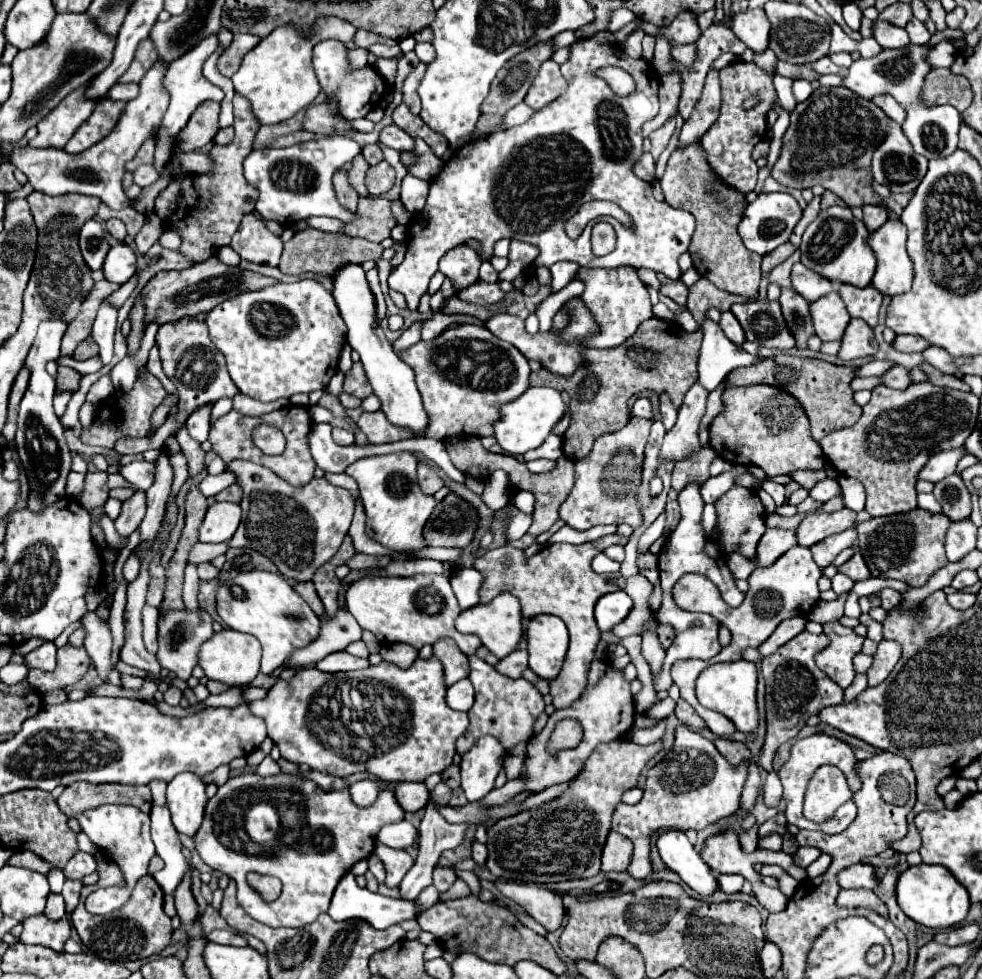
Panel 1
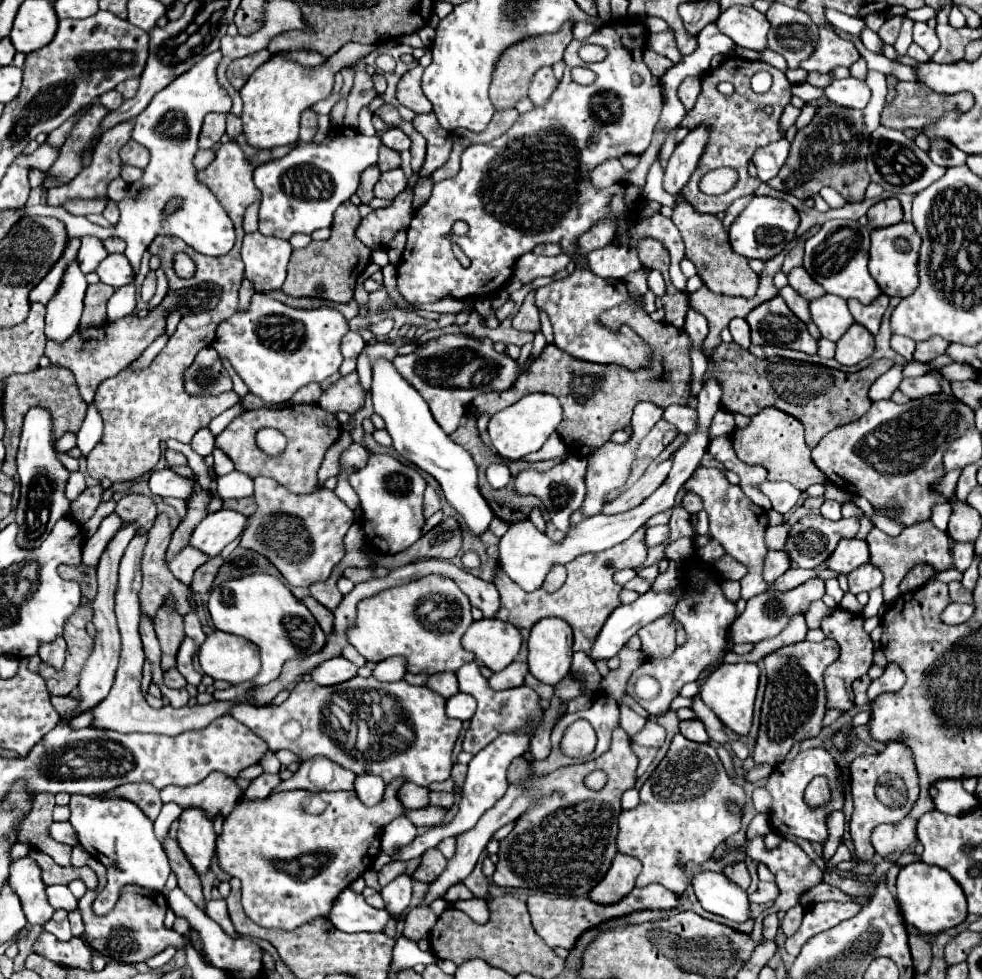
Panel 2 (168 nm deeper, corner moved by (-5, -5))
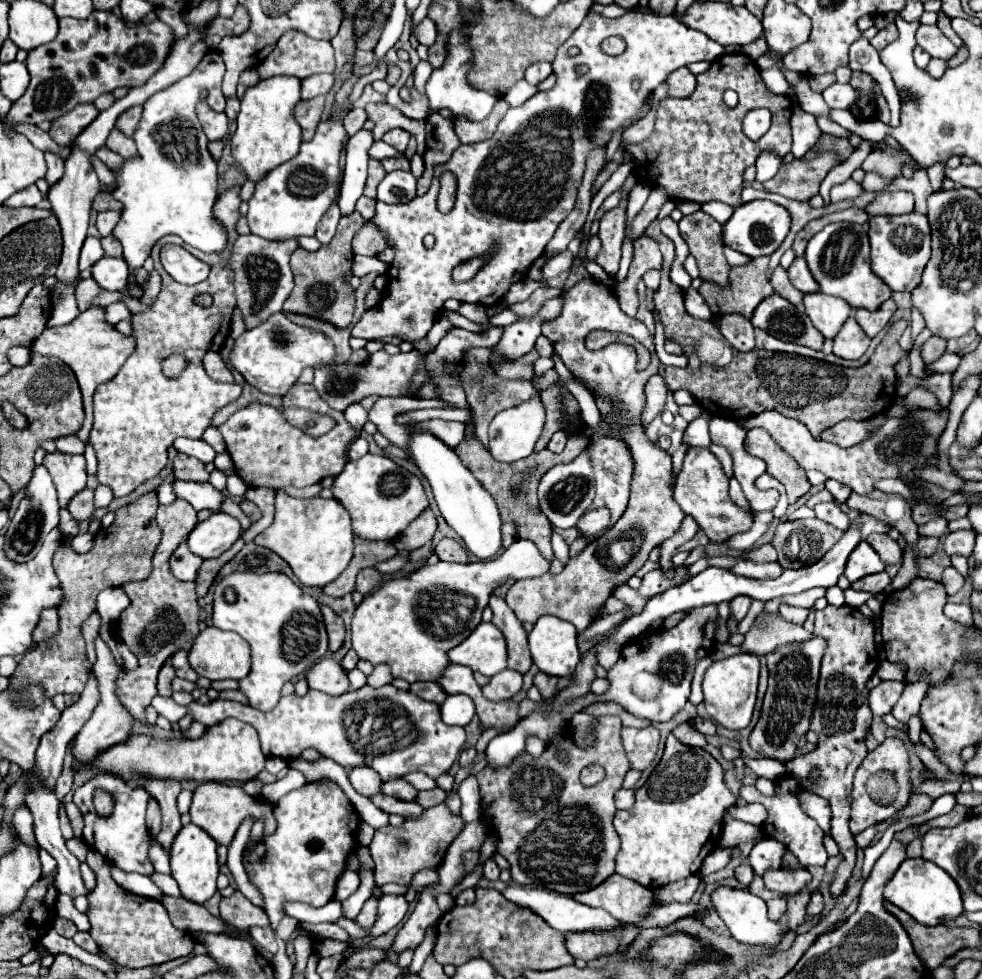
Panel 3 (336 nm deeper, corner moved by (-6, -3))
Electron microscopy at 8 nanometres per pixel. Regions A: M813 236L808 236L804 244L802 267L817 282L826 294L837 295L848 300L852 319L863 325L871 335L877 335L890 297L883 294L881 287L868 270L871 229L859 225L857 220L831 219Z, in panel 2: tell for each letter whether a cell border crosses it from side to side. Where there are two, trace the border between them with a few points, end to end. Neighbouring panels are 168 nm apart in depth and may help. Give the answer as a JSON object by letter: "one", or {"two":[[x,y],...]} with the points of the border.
{"A":{"two":[[882,294],[868,304],[864,304],[856,298],[848,300]]}}

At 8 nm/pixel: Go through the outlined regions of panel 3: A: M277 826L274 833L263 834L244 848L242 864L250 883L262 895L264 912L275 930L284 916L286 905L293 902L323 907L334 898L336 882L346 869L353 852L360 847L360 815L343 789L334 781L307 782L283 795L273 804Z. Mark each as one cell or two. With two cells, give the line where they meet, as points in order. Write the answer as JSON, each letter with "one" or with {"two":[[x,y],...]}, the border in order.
{"A":"one"}

